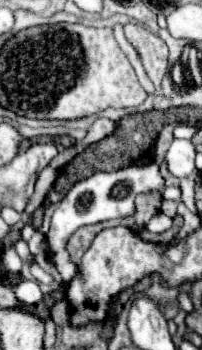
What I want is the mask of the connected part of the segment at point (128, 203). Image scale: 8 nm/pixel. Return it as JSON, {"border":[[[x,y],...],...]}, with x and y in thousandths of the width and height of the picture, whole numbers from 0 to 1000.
{"border":[[[772,466],[743,471],[644,471],[624,483],[594,489],[485,489],[406,517],[386,517],[337,551],[327,563],[287,580],[267,614],[257,614],[257,637],[248,637],[248,660],[228,666],[228,694],[238,694],[238,734],[267,751],[267,763],[287,769],[287,780],[307,786],[317,809],[347,809],[366,797],[366,786],[386,780],[386,757],[347,746],[347,729],[327,717],[327,689],[347,683],[347,671],[416,649],[416,643],[455,643],[455,637],[495,637],[495,631],[535,631],[535,626],[584,626],[584,620],[624,620],[663,609],[663,569],[693,551],[733,551],[733,546],[802,546],[812,540],[812,511],[792,506],[792,483]]]}

